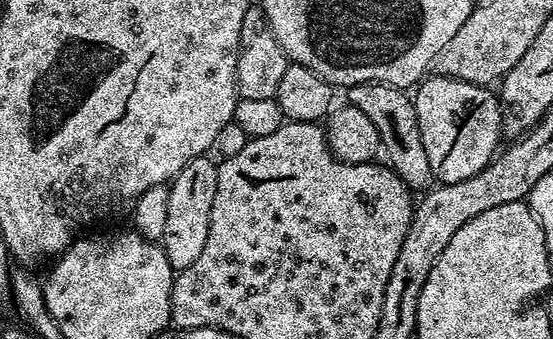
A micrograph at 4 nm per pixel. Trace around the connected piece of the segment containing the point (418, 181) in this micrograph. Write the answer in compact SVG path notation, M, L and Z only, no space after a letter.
M380 81L357 83L346 90L346 100L369 115L373 127L377 127L380 146L385 150L386 164L412 191L426 191L436 184L433 167L429 167L429 155L425 155L425 143L421 143L421 127L417 123L415 102L404 90Z

